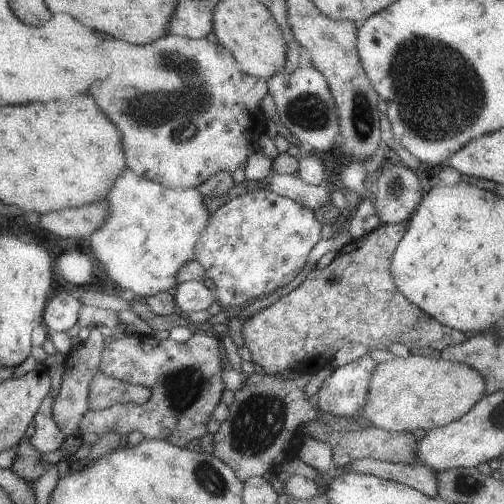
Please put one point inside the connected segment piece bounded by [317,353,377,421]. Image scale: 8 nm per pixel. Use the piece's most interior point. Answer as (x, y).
(343, 393)

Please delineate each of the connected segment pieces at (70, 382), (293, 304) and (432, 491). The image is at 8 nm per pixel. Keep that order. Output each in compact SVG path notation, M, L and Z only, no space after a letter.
M94 325L89 329L89 336L81 341L81 344L72 346L67 353L67 366L65 372L63 372L63 376L61 376L62 382L52 404L52 420L65 438L72 435L75 436L79 433L77 424L79 424L81 416L88 410L87 396L89 382L98 372L100 355L107 341L101 335L100 326Z
M401 223L380 224L378 228L366 232L357 240L351 239L351 242L339 248L335 258L325 268L313 268L305 276L305 280L289 294L281 296L271 306L246 318L241 326L241 334L249 360L258 364L269 375L283 374L285 370L316 373L331 363L334 354L345 343L362 344L370 352L375 349L388 351L389 344L392 343L403 344L408 350L425 347L440 352L449 344L464 342L469 334L439 324L434 317L411 305L397 291L389 266L404 231L405 225Z
M357 459L340 470L371 474L377 478L402 483L429 498L438 496L435 472L417 462L414 465L407 465L375 459Z

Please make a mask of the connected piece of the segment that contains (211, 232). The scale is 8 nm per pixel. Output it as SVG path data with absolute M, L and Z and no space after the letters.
M267 189L251 190L227 200L211 213L205 230L193 246L193 258L205 272L205 278L215 286L213 300L223 311L233 313L290 283L305 266L307 255L320 240L321 228L321 220L309 208Z

